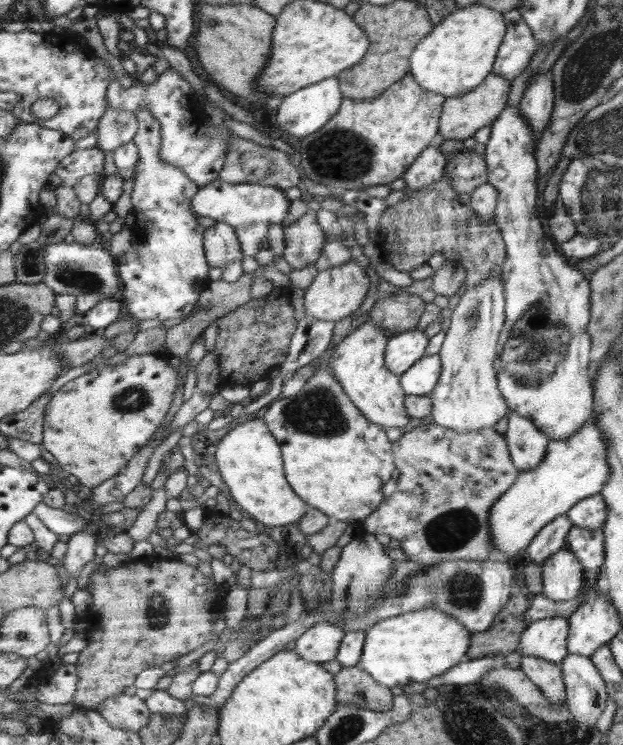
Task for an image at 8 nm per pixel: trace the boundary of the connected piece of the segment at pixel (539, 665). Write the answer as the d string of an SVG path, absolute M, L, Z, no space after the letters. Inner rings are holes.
M523 656L520 669L534 682L550 704L562 706L568 690L562 680L562 671L559 664L552 664L550 660L542 660L538 656Z

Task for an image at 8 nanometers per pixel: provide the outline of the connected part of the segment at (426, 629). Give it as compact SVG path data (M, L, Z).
M437 608L417 611L381 620L366 630L366 640L358 667L372 675L374 680L391 689L412 683L425 683L442 676L464 661L466 651L472 646L472 632L449 613Z

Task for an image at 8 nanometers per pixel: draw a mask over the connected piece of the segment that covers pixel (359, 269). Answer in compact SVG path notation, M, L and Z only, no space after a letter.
M354 259L340 266L318 271L317 276L304 294L305 315L322 321L332 321L334 324L353 314L362 305L364 297L370 287L370 278L365 269Z

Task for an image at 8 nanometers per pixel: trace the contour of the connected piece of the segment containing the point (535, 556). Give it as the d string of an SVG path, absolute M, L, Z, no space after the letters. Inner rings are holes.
M565 514L557 516L552 523L545 524L527 548L532 563L542 565L545 560L556 555L568 542L569 532L573 527L573 522Z

